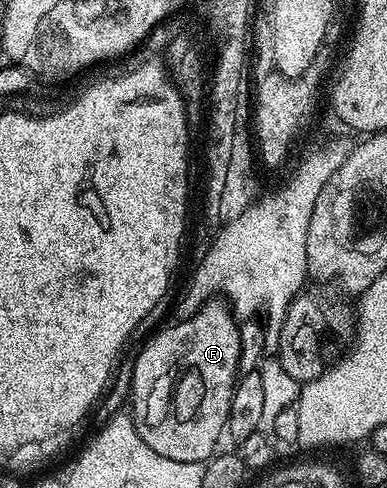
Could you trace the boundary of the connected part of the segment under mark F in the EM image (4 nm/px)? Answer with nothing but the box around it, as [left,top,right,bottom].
[129,302,241,464]

